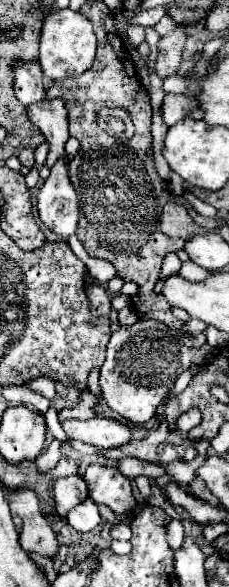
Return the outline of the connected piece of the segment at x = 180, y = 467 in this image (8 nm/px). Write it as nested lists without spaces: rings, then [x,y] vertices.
[[[206,454],[197,455],[197,457],[188,462],[188,464],[184,464],[184,462],[172,462],[172,463],[160,463],[162,468],[166,470],[166,476],[170,476],[172,480],[176,480],[176,482],[184,482],[184,484],[188,484],[188,482],[192,482],[195,478],[195,472],[198,467],[202,466],[207,458]]]

